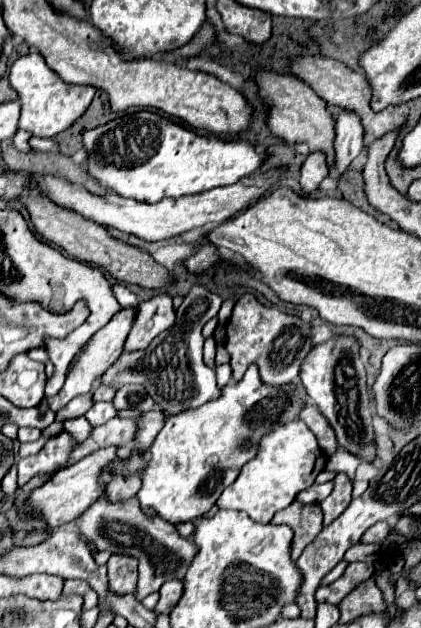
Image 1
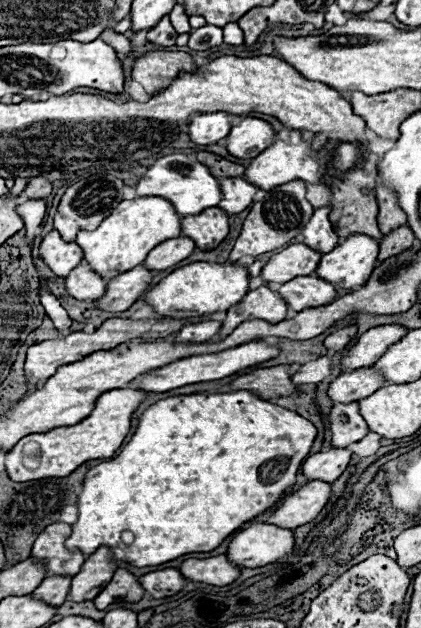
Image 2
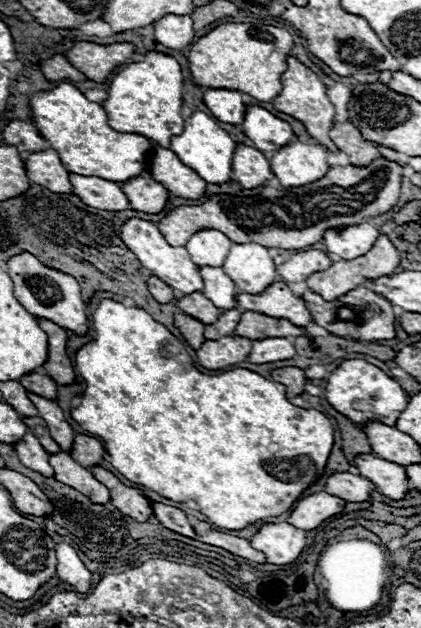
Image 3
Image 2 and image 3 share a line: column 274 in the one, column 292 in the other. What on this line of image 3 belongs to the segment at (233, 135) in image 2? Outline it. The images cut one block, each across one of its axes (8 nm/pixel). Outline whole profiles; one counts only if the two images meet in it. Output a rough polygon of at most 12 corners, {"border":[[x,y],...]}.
{"border":[[262,106],[246,108],[242,132],[260,152],[294,138],[290,124]]}

